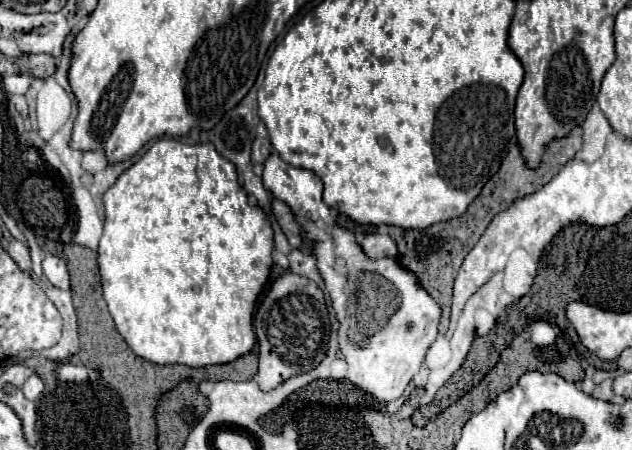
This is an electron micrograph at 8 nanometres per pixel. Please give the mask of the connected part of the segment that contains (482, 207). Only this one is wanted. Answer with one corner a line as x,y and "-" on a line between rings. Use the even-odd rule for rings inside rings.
581,127
573,129
573,133
565,139
557,139
549,145
549,149
543,155
543,163
539,169
531,171
525,167
519,149
511,147
509,153
505,155
505,161
501,163
499,171
483,185
479,197
473,199
473,203
469,205
469,209
451,221
445,223
437,223
431,225
429,229
401,229
401,227
389,227
389,235
391,239
397,243
397,261
415,273
415,277
419,279
421,287
439,303
441,307
441,321
439,321
439,333
443,335
447,331
449,325
449,307
451,307
451,291
453,291
453,279
463,263
463,259
467,257
467,253
475,247
475,243
479,241
479,237
485,233
485,229
489,227
491,219
509,209
513,205
513,201
539,191
543,185
547,185
563,167
565,163
571,161
571,157
577,153
577,149
581,147

